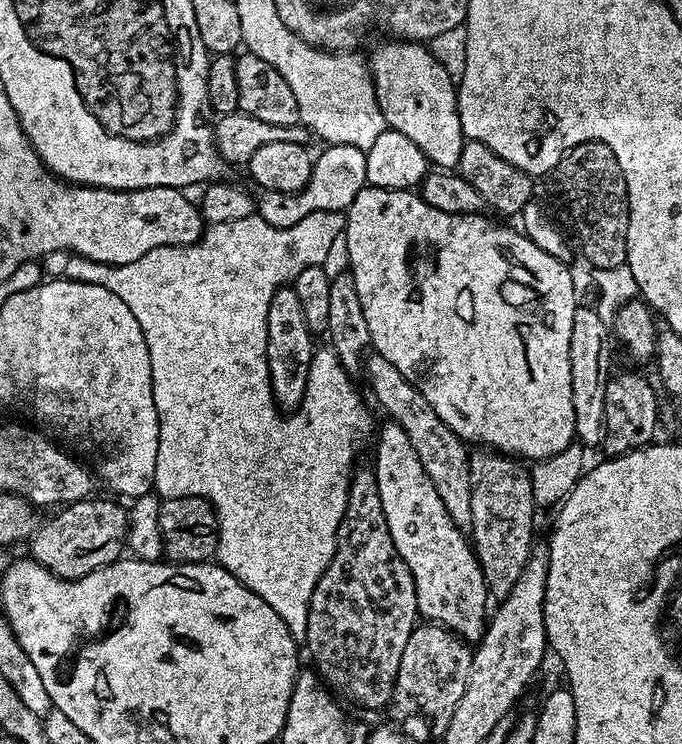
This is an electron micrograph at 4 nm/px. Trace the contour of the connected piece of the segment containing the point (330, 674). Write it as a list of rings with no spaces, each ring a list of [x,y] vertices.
[[[357,467],[350,477],[344,518],[336,531],[336,552],[318,578],[308,603],[308,652],[323,683],[341,701],[349,700],[364,708],[380,708],[383,704],[385,707],[391,701],[402,662],[402,650],[406,650],[406,642],[418,624],[416,581],[413,569],[409,568],[407,560],[400,557],[394,538],[390,538],[390,526],[386,526],[375,471],[371,467]]]

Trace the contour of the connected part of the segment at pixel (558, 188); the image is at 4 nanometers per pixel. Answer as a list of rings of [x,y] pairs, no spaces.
[[[597,140],[582,142],[566,152],[558,166],[552,169],[550,181],[566,215],[572,219],[572,232],[576,235],[575,247],[589,260],[593,268],[620,267],[628,263],[628,183],[618,166],[618,158],[610,146]]]

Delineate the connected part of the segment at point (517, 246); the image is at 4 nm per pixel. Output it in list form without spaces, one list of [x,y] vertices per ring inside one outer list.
[[[365,186],[358,194],[358,198],[354,198],[354,202],[346,209],[344,233],[346,234],[346,242],[349,243],[349,269],[354,278],[354,286],[358,286],[358,299],[362,301],[362,314],[366,314],[366,326],[370,326],[371,347],[374,349],[375,355],[386,358],[386,362],[390,362],[390,366],[394,366],[394,370],[398,370],[398,374],[402,374],[402,378],[406,378],[406,382],[413,384],[418,390],[418,394],[422,394],[422,398],[426,398],[426,402],[430,402],[434,414],[438,414],[438,418],[442,418],[442,422],[446,422],[446,426],[450,426],[450,430],[454,430],[454,434],[458,434],[461,440],[472,446],[483,445],[485,449],[502,452],[505,456],[523,458],[528,462],[539,462],[566,450],[566,446],[570,446],[576,440],[574,402],[570,390],[570,329],[574,327],[574,314],[578,307],[576,284],[572,281],[572,272],[568,269],[569,265],[565,261],[554,258],[550,254],[546,254],[546,250],[534,246],[534,242],[530,237],[525,236],[523,231],[516,229],[515,232],[514,229],[507,228],[504,224],[495,224],[494,221],[487,220],[486,217],[487,215],[484,214],[463,216],[462,214],[446,214],[442,210],[434,210],[434,206],[426,206],[422,197],[412,190],[390,192],[386,188]]]

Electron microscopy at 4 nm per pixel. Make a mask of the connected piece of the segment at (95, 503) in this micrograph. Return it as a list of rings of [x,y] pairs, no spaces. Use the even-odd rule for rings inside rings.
[[[96,499],[77,500],[57,511],[60,513],[52,520],[52,532],[56,536],[48,528],[38,529],[32,540],[31,559],[61,580],[80,580],[96,568],[113,563],[126,548],[128,514],[123,507]]]

